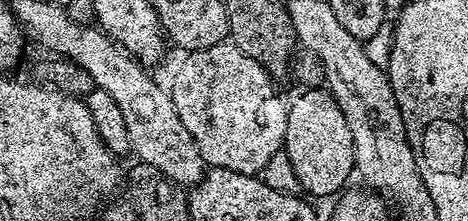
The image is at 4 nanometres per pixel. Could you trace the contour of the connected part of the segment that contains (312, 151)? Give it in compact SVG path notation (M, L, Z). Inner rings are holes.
M326 87L308 88L290 101L281 151L289 154L293 174L308 197L331 196L348 187L347 179L356 171L352 131L331 91Z

